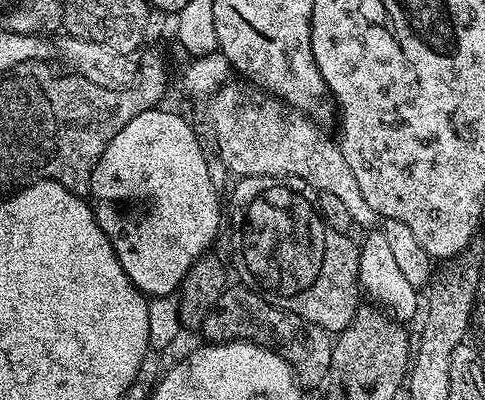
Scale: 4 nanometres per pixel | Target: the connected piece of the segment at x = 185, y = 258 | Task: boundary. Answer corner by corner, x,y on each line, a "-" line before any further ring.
151,106
136,114
136,118
108,142
92,170
88,192
98,199
92,204
94,215
98,217
100,230
104,230
114,247
124,274
128,274
147,298
174,296
181,289
188,270
213,249
210,247
218,236
218,227
224,224
224,204
218,201
210,164
193,126
184,117
165,112
162,106

